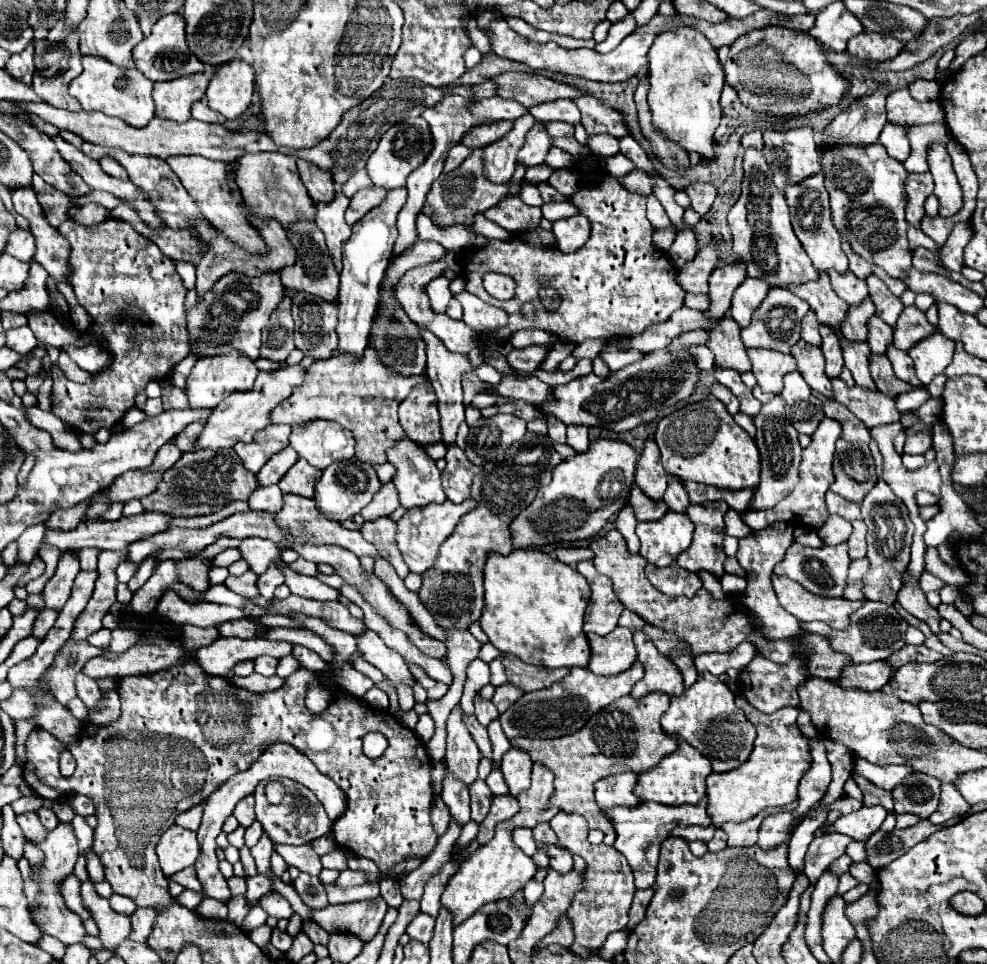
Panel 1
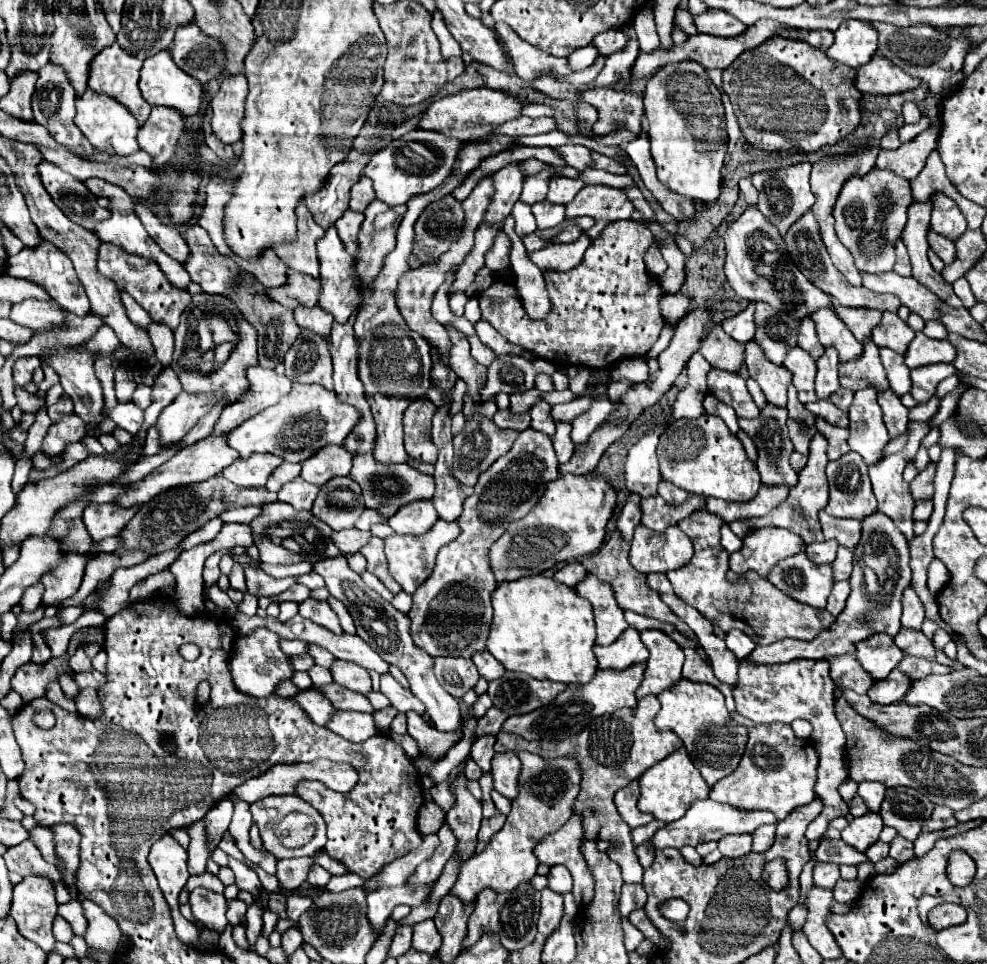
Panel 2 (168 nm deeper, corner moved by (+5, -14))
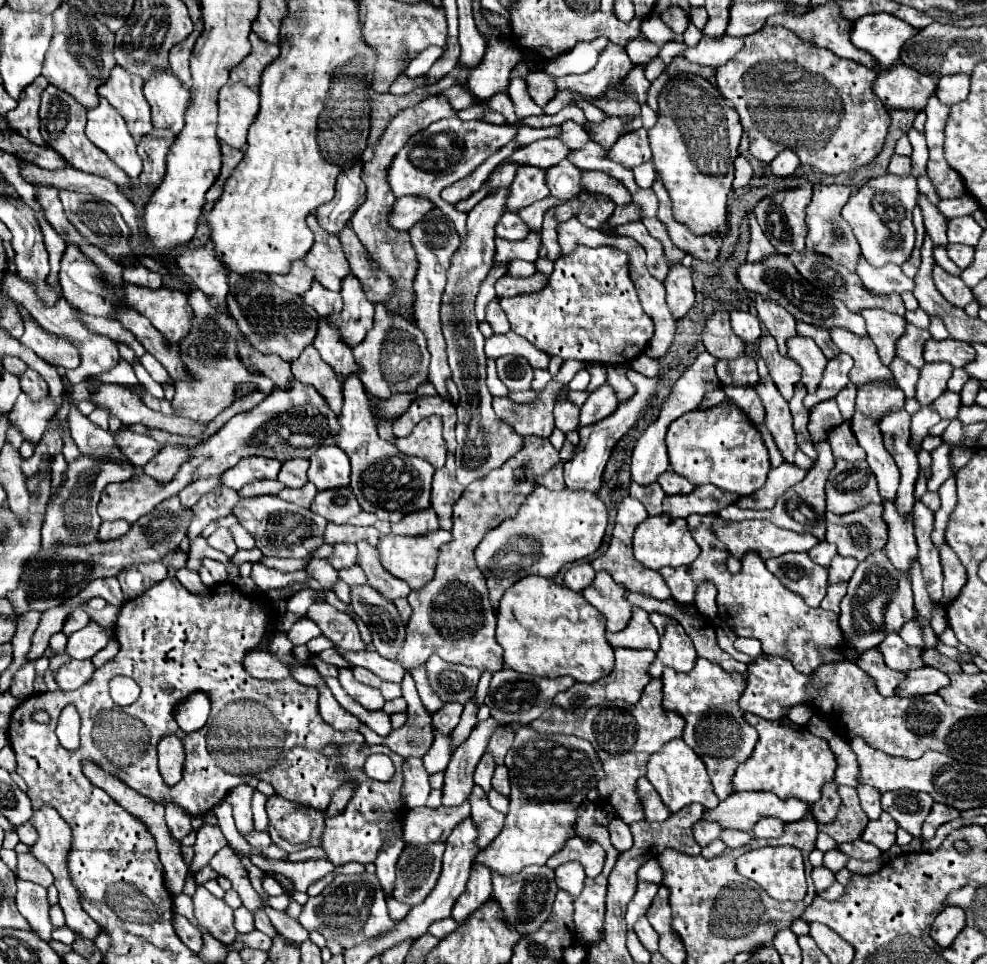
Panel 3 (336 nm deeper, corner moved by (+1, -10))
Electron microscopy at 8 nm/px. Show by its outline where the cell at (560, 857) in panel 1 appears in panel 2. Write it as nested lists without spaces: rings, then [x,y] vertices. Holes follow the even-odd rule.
[[[553,865],[553,867],[549,869],[547,879],[549,879],[549,889],[553,889],[553,891],[557,891],[557,893],[561,893],[561,895],[567,893],[567,891],[571,891],[573,879],[571,879],[571,875],[569,875],[569,871],[567,871],[565,867]]]

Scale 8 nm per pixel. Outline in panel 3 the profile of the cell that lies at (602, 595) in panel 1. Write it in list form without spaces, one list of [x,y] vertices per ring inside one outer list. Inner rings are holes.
[[[599,571],[593,583],[583,591],[583,597],[605,615],[607,631],[621,631],[631,619],[631,605],[623,593],[625,587],[615,583],[607,571]]]

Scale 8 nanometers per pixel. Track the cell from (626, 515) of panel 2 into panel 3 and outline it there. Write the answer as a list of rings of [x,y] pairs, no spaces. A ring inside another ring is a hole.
[[[631,481],[631,487],[629,487],[629,495],[639,499],[647,513],[649,515],[661,515],[661,501],[665,497],[665,493],[661,491],[661,485],[655,481],[655,483],[649,483],[649,485],[639,485],[635,481]]]

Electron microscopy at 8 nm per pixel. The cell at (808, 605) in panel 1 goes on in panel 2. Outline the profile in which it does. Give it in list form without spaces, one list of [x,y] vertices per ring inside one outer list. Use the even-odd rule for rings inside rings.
[[[695,511],[693,515],[681,519],[677,525],[681,531],[689,535],[689,539],[695,543],[695,557],[684,567],[669,571],[667,579],[673,585],[673,591],[691,603],[697,611],[707,615],[711,621],[719,621],[719,627],[727,633],[729,629],[741,629],[751,637],[757,645],[773,643],[775,639],[815,639],[823,629],[829,629],[829,625],[835,621],[833,615],[825,609],[815,609],[809,605],[803,605],[791,597],[787,597],[783,591],[773,587],[767,579],[761,579],[759,575],[745,575],[737,579],[737,585],[731,585],[725,579],[725,573],[729,570],[729,553],[720,544],[721,519],[707,511]]]

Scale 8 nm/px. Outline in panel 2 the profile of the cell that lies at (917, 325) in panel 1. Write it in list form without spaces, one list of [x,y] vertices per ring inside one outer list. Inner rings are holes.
[[[917,333],[905,351],[905,365],[909,369],[931,365],[931,363],[951,363],[953,361],[953,345],[949,341],[937,341]]]

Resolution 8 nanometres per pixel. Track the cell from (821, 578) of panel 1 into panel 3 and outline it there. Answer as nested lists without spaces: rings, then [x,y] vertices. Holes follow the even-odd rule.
[[[785,553],[785,555],[781,555],[781,557],[767,559],[765,563],[767,563],[769,571],[771,571],[787,589],[791,589],[793,593],[801,595],[803,601],[805,601],[809,607],[819,607],[819,603],[823,601],[825,591],[827,591],[827,569],[825,569],[825,567],[813,563],[807,553]]]

